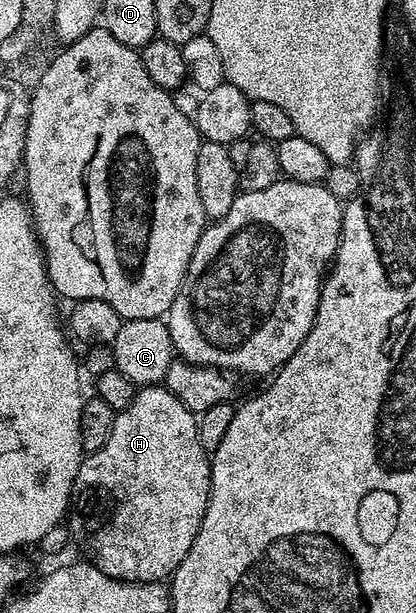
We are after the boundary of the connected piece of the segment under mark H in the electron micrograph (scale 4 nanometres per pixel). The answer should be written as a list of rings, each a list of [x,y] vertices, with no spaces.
[[[165,386],[139,387],[134,393],[131,404],[115,415],[112,434],[108,434],[108,442],[104,442],[104,446],[100,446],[100,450],[83,455],[82,465],[78,467],[78,476],[74,479],[76,504],[79,504],[94,519],[94,524],[98,527],[90,536],[90,552],[94,555],[92,557],[94,567],[117,580],[140,584],[153,584],[173,577],[180,562],[184,562],[188,550],[192,550],[192,542],[196,542],[198,527],[202,524],[206,507],[210,504],[211,463],[208,450],[198,437],[198,416],[190,412],[188,406],[184,406],[184,402],[180,402],[180,398],[176,398],[176,394],[172,394]]]

